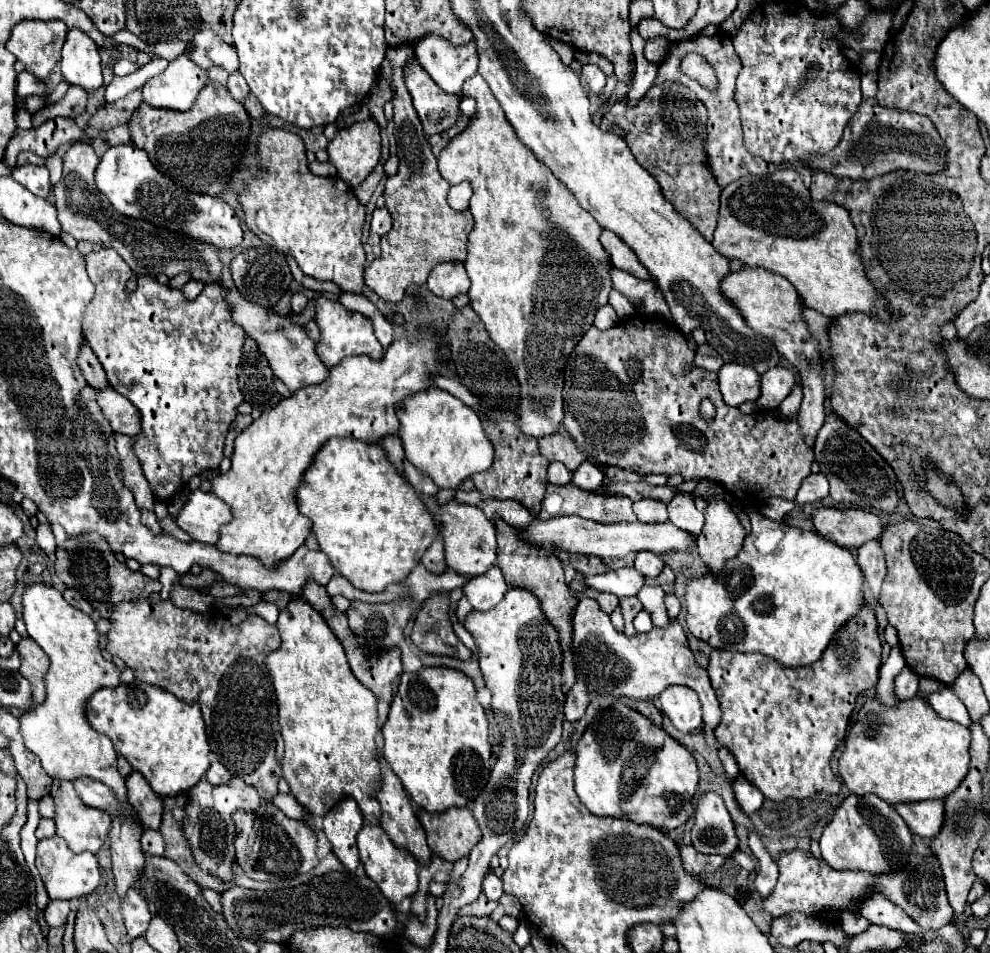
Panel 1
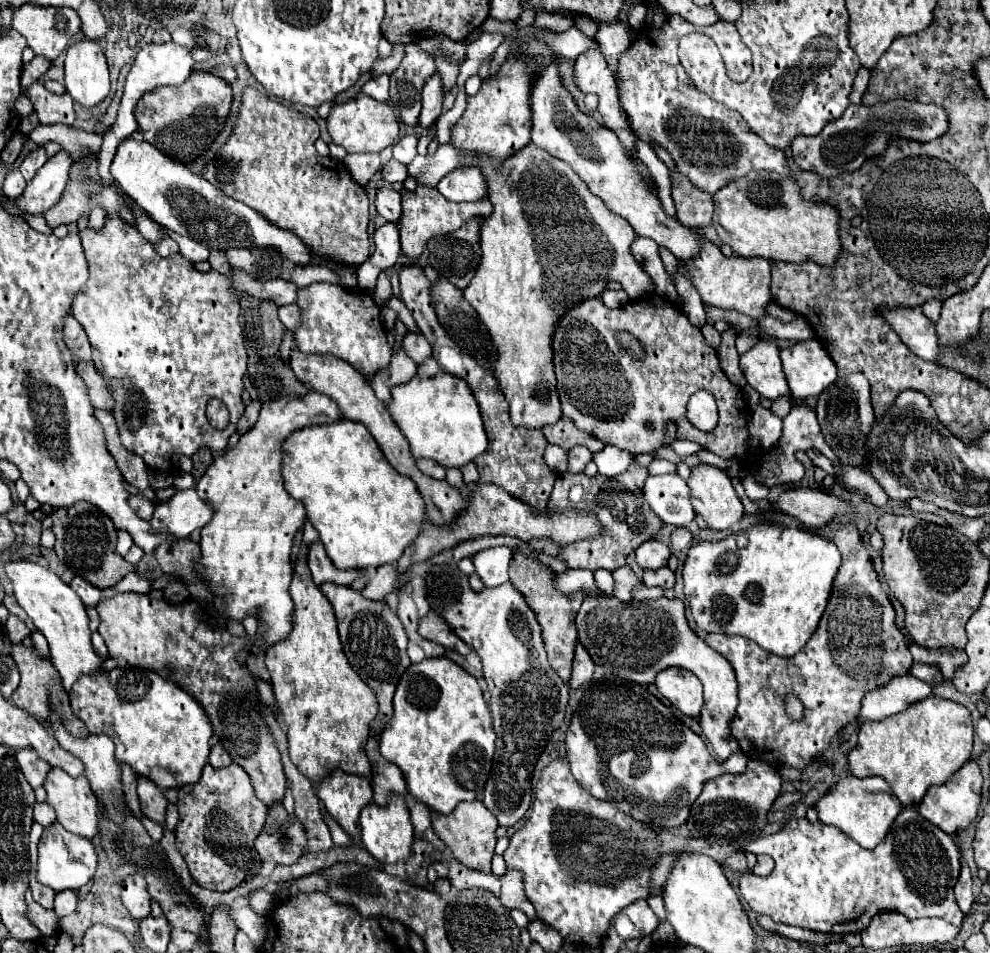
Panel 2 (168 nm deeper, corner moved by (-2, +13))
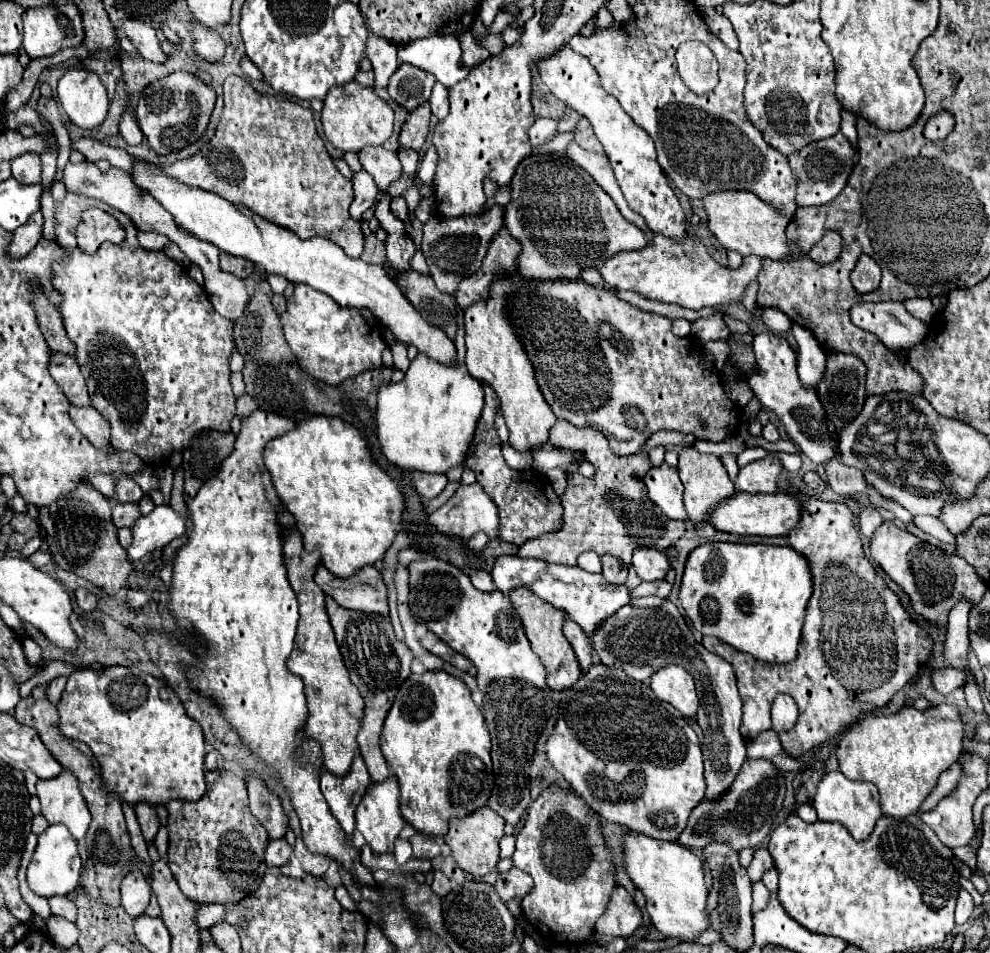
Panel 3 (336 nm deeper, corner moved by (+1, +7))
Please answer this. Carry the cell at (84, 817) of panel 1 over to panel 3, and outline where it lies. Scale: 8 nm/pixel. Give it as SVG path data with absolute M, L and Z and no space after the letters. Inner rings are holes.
M65 770L55 778L39 780L37 796L41 802L41 814L49 824L65 824L75 840L83 840L91 814L71 772Z

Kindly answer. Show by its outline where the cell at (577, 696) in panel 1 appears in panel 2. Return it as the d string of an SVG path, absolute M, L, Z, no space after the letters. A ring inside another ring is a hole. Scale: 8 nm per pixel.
M578 642L578 646L576 646L576 658L574 658L574 666L572 666L570 688L572 690L578 690L580 686L584 686L586 682L592 680L592 674L594 674L594 662L590 660L588 652Z

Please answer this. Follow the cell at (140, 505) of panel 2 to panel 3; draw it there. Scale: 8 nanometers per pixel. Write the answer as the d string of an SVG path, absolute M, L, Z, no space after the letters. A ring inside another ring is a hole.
M129 502L129 504L115 504L113 506L113 514L111 514L111 522L117 528L123 528L123 526L131 528L133 522L139 516L141 516L141 512L139 512L139 506L137 504L133 504L133 502Z

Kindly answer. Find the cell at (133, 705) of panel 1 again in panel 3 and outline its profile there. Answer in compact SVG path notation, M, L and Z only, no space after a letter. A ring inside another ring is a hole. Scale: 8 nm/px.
M109 666L103 670L77 668L63 690L57 704L59 728L63 736L85 742L101 768L101 780L107 792L115 792L123 802L137 804L165 804L169 800L195 802L205 794L205 738L201 726L185 714L175 690L159 678L141 672L137 666Z

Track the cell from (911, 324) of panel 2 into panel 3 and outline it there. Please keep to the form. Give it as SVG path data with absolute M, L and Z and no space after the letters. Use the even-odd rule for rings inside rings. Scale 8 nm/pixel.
M861 302L849 316L855 326L875 334L891 350L911 350L927 336L927 328L903 308L903 302Z

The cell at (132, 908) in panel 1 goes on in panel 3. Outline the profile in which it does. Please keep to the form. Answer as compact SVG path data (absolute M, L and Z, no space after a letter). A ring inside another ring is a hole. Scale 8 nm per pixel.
M133 864L129 874L121 882L121 906L131 918L137 918L149 906L149 898L151 898L151 884L147 876L141 872L141 868Z

